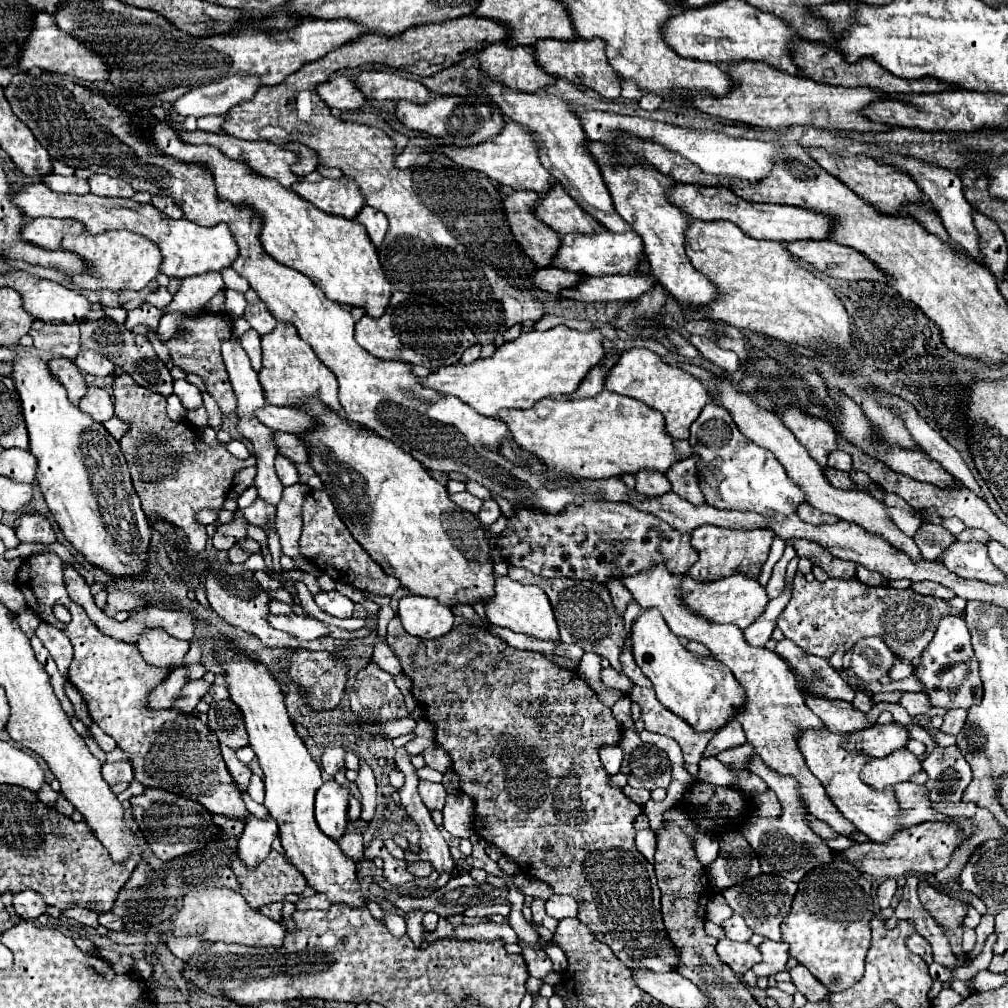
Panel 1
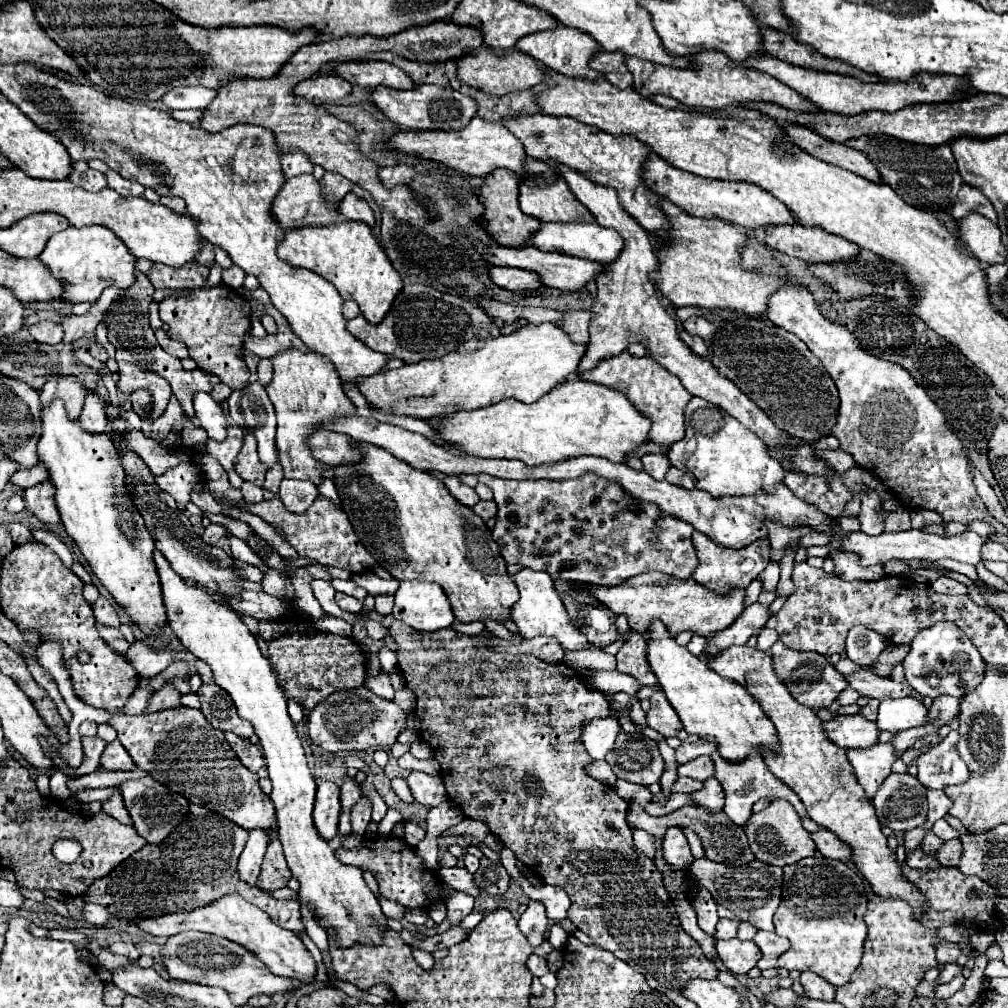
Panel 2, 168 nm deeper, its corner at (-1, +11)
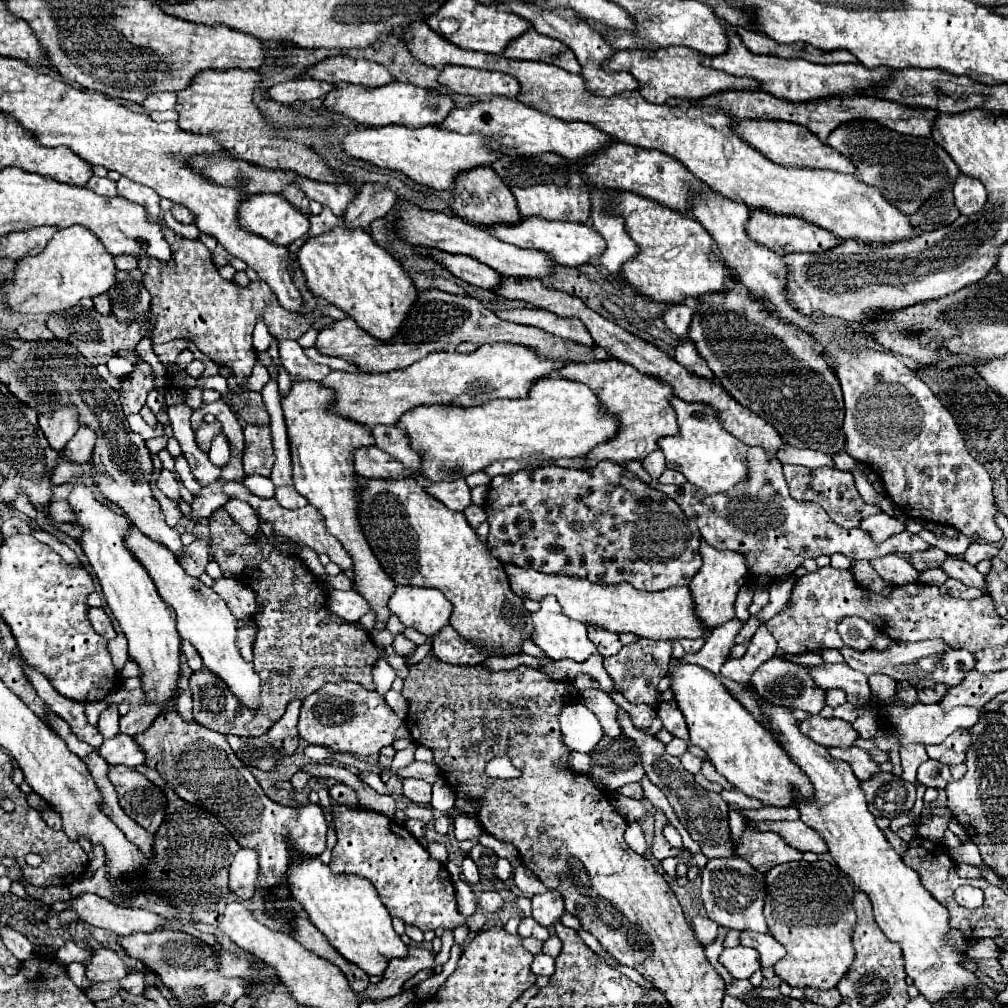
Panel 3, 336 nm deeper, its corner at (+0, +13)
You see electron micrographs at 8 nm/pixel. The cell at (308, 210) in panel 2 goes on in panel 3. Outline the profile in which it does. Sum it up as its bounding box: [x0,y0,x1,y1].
[239,194,309,246]

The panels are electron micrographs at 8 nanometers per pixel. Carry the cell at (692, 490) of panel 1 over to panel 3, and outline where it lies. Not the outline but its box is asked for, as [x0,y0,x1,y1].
[659,470,687,484]

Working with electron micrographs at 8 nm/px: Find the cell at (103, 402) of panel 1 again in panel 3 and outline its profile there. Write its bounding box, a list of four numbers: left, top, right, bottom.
[63,424,97,462]

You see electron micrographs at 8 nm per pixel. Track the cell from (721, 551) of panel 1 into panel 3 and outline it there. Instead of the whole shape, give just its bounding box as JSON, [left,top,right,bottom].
[689,540,749,628]

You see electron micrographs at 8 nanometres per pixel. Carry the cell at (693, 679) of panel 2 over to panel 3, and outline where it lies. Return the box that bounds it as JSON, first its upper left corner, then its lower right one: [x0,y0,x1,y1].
[669,660,811,806]

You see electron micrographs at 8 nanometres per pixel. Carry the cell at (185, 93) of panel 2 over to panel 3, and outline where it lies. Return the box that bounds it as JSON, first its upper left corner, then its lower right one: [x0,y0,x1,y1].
[143,92,177,110]

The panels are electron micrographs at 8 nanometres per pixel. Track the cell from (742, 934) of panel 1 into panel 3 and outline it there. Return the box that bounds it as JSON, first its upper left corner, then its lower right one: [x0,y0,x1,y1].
[691,916,719,946]

